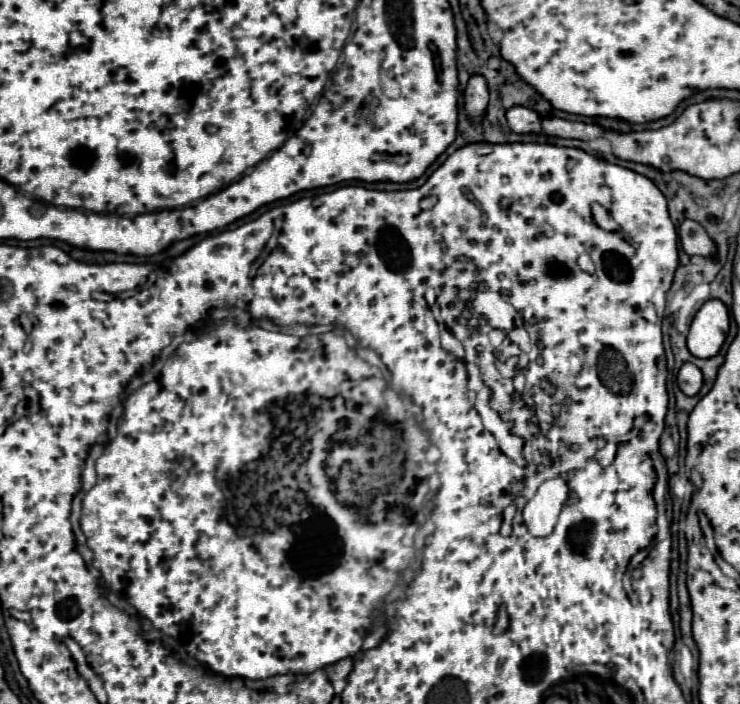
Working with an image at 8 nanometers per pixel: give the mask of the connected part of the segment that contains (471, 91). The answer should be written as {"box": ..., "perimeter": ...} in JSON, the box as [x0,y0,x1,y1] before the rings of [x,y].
{"box":[465,74,489,122],"perimeter":[[[479,74],[471,76],[465,88],[465,108],[473,122],[479,122],[479,118],[483,118],[483,110],[487,108],[487,102],[489,102],[489,92],[485,78]]]}

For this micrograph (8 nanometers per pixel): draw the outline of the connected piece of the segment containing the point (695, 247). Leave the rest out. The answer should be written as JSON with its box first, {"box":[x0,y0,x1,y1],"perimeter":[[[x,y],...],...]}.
{"box":[679,220,715,256],"perimeter":[[[685,220],[679,226],[679,242],[685,252],[699,254],[699,256],[711,256],[715,252],[715,244],[709,238],[709,234],[699,226],[695,220]]]}

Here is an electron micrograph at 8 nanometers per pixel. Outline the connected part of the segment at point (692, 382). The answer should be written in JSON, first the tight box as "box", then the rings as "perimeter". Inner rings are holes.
{"box":[677,362,703,396],"perimeter":[[[685,362],[677,374],[677,384],[679,388],[683,390],[683,394],[687,396],[695,396],[699,390],[701,390],[701,384],[703,384],[703,376],[701,376],[701,370],[691,364],[691,362]]]}

